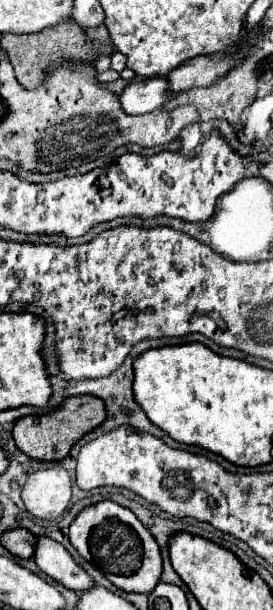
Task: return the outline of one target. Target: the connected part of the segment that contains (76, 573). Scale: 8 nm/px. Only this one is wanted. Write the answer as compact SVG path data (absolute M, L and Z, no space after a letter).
M37 536L35 542L35 558L33 562L39 566L55 582L63 584L69 590L87 590L95 582L85 574L85 570L71 558L71 554L55 540L47 536Z

